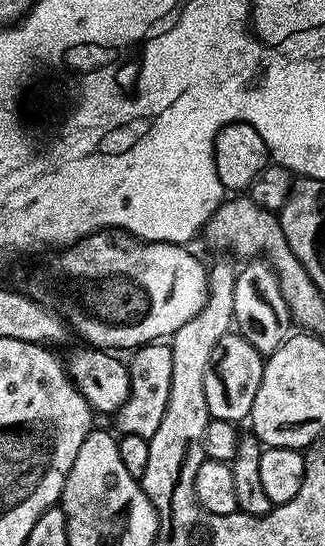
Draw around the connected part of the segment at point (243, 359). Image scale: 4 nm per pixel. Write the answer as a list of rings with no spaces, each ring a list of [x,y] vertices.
[[[230,332],[215,344],[215,352],[211,352],[211,364],[205,373],[203,388],[207,388],[207,408],[210,418],[244,423],[251,412],[251,404],[255,404],[255,396],[259,393],[259,384],[263,381],[265,358],[239,332]]]

